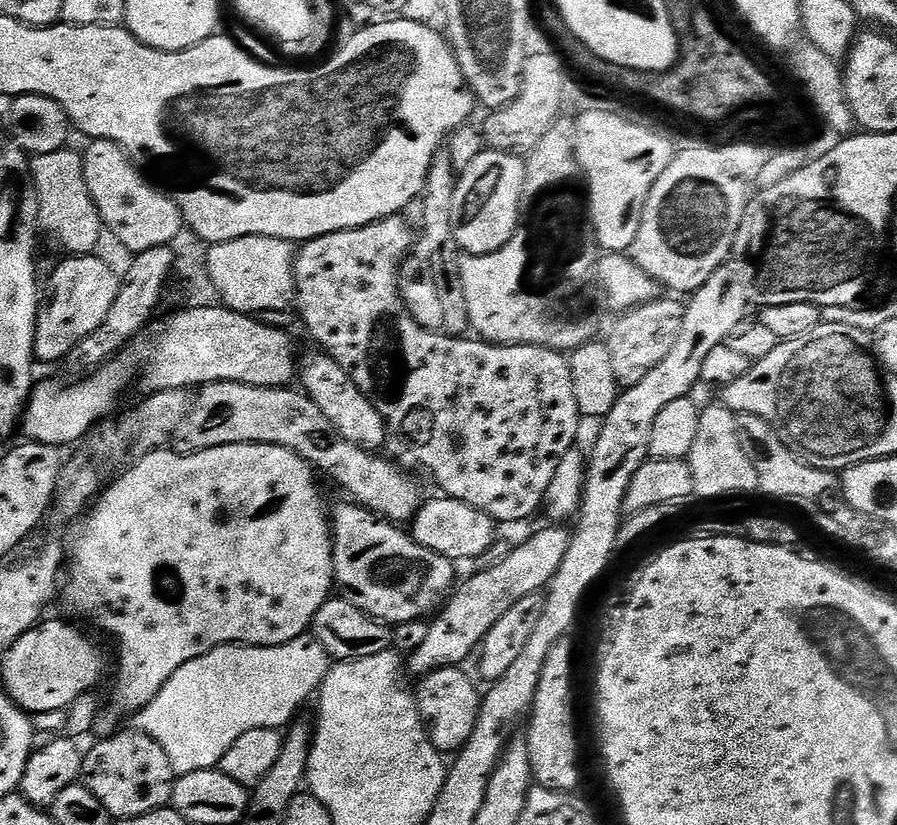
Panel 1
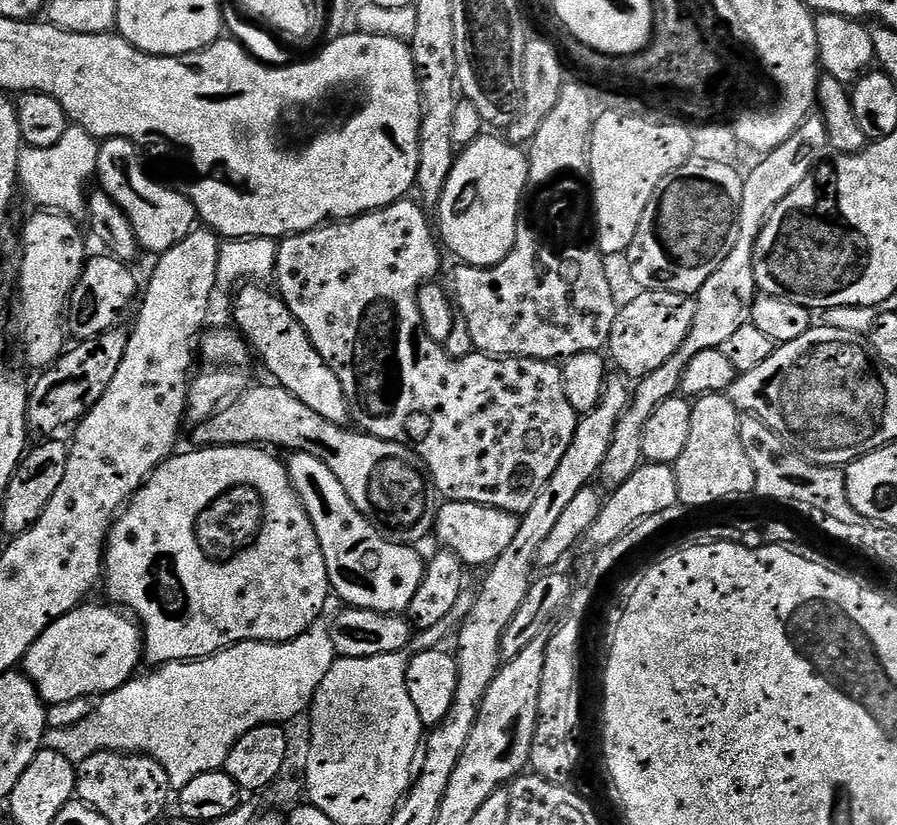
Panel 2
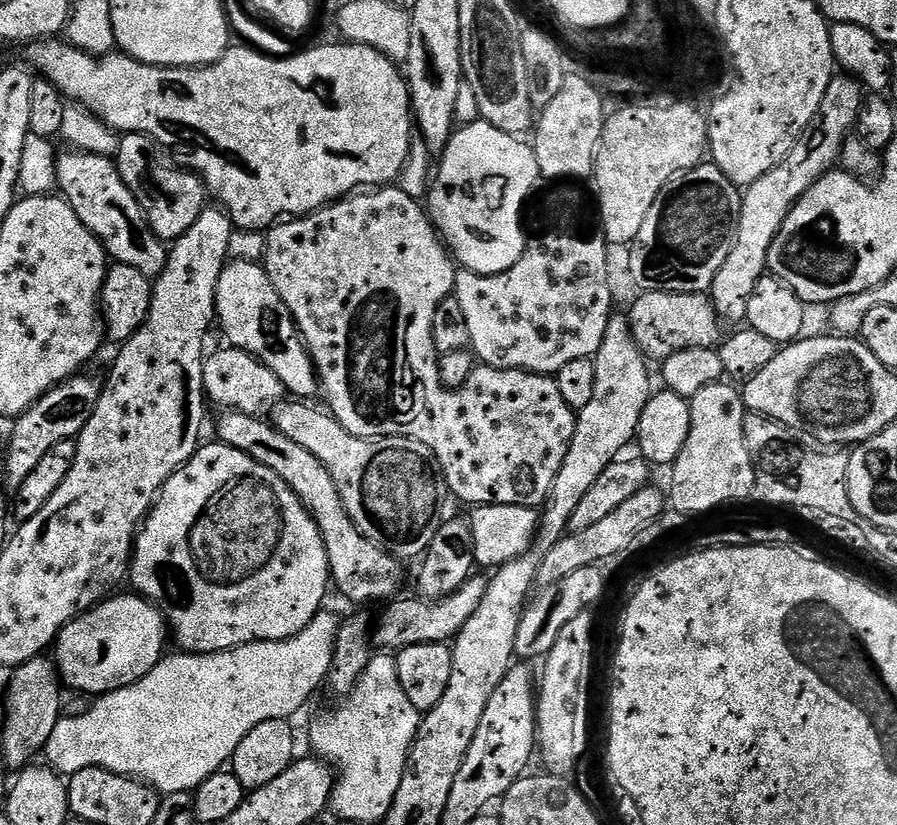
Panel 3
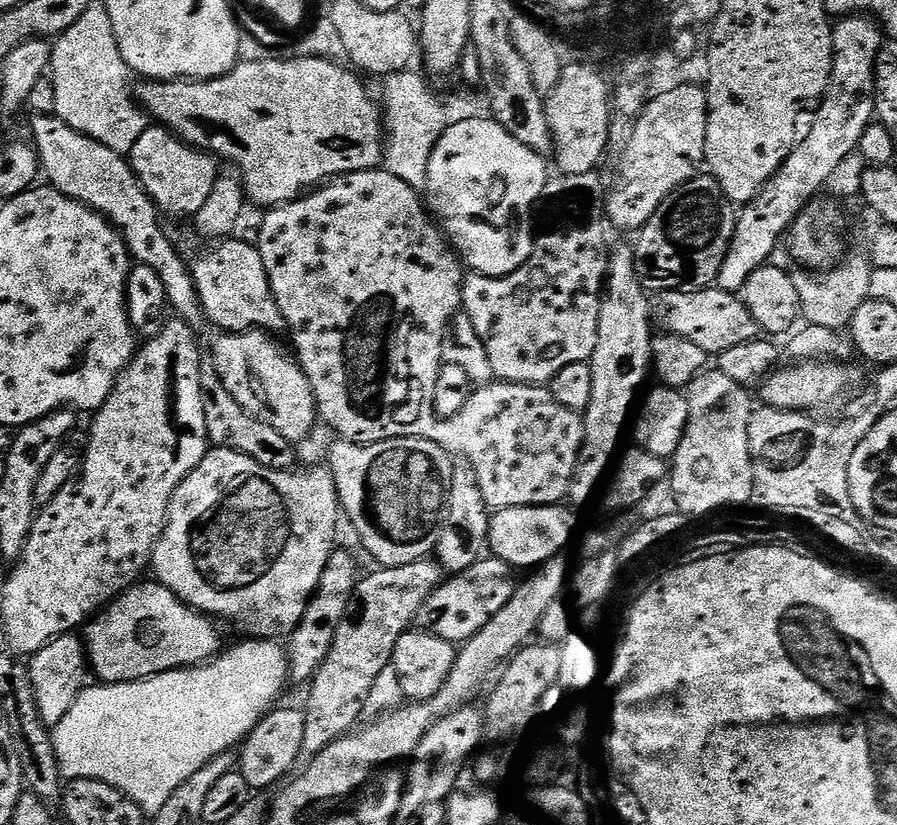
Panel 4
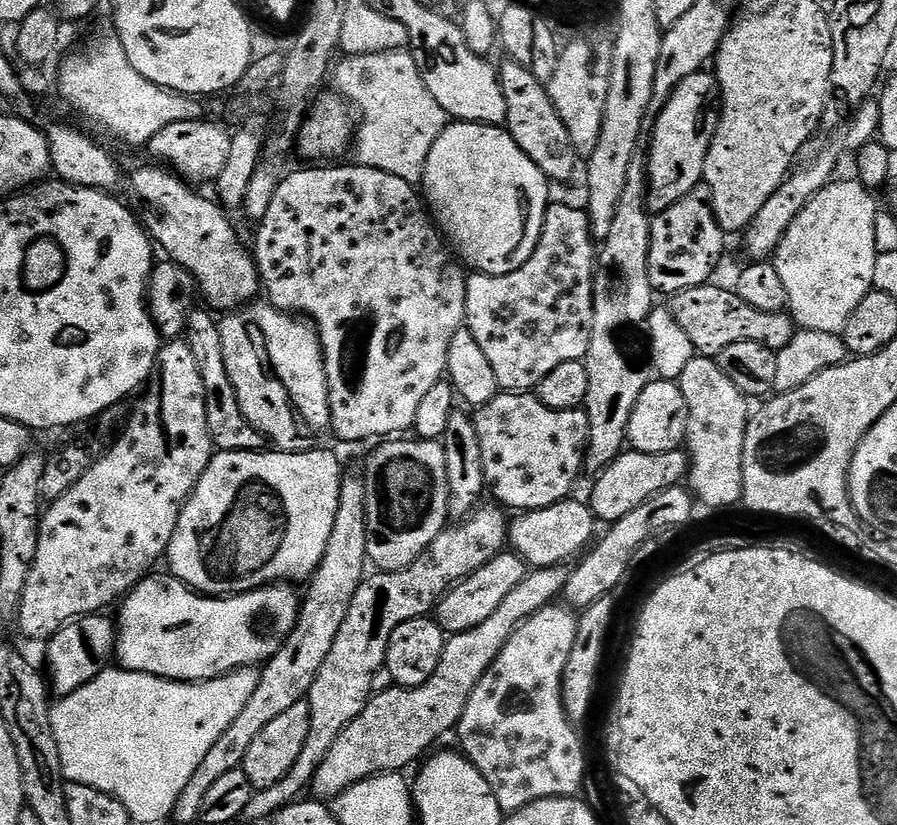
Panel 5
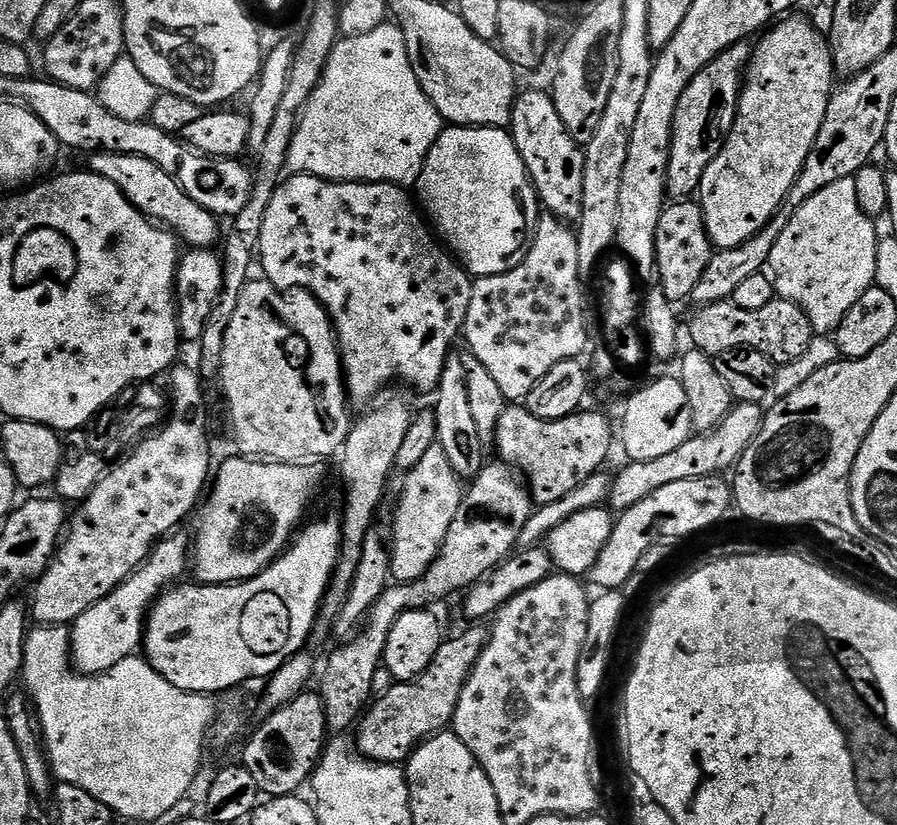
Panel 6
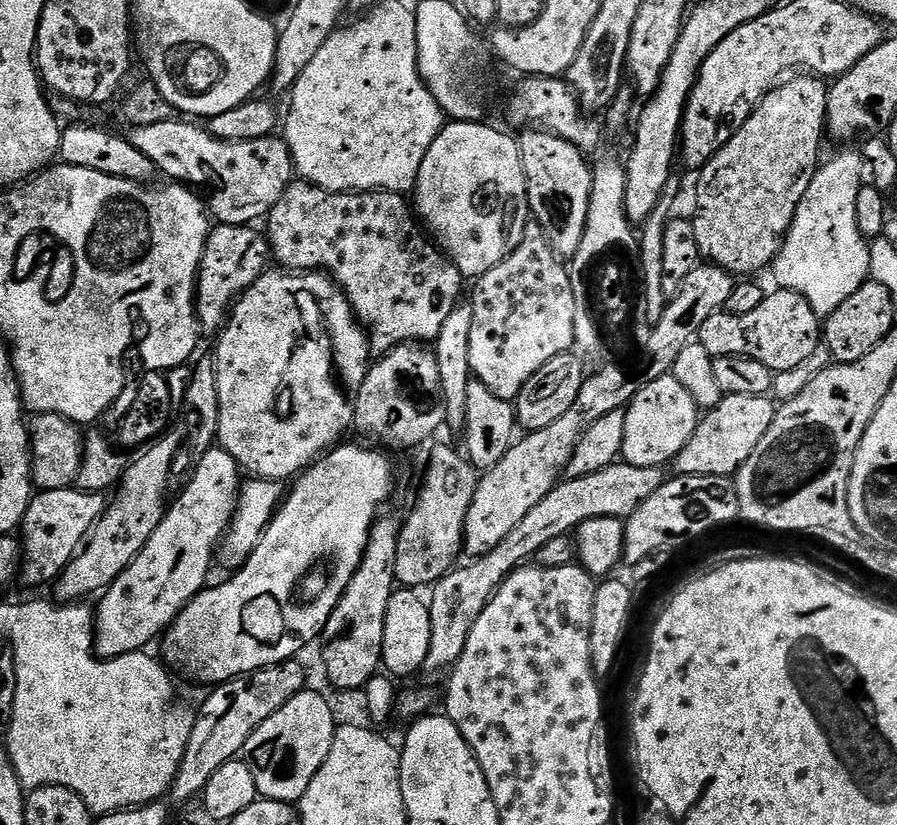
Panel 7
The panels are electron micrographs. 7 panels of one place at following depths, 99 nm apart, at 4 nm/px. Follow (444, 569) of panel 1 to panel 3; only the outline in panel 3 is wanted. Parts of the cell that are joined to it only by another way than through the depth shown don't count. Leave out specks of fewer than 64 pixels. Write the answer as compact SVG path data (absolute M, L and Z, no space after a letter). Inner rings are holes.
M228 410L220 415L224 416L216 420L215 439L234 450L242 450L262 466L274 470L274 474L278 474L278 478L286 482L288 489L300 499L312 516L312 521L316 523L324 539L328 571L335 591L337 588L346 599L357 600L360 604L367 600L391 601L399 593L396 591L400 588L401 561L382 551L354 526L338 494L338 486L334 486L334 478L330 478L330 470L326 470L324 463L314 458L310 450L298 446L298 442L290 442L290 438L286 438L286 434L282 434L267 419L247 416L244 412L235 410Z

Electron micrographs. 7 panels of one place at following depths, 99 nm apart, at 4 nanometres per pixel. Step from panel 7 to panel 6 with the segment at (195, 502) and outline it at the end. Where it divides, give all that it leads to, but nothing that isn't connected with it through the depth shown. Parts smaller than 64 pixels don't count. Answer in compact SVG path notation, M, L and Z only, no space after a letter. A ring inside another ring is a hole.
M173 534L161 540L133 576L126 578L126 582L122 582L109 596L102 598L102 602L90 606L90 610L86 610L77 620L72 621L70 625L70 655L72 657L72 667L81 676L102 674L106 670L118 666L118 662L128 659L141 647L146 617L152 605L156 603L157 596L173 587L177 582L183 581L185 579L184 571L186 573L189 571L190 540L189 537L187 540L186 537L180 535Z

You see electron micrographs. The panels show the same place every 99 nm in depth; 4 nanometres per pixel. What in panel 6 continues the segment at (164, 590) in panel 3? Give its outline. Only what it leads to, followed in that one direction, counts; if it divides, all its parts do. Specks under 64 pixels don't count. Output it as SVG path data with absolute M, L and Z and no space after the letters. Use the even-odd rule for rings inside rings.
M233 456L233 460L215 469L210 491L195 517L196 540L194 536L190 568L196 571L195 579L201 584L239 584L269 568L305 523L304 515L324 480L321 465L316 462L282 464Z

